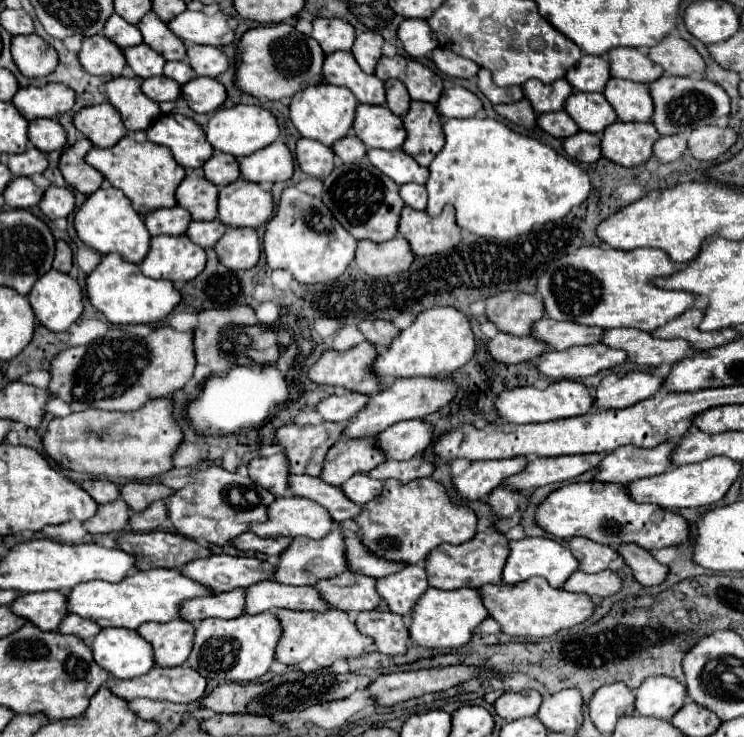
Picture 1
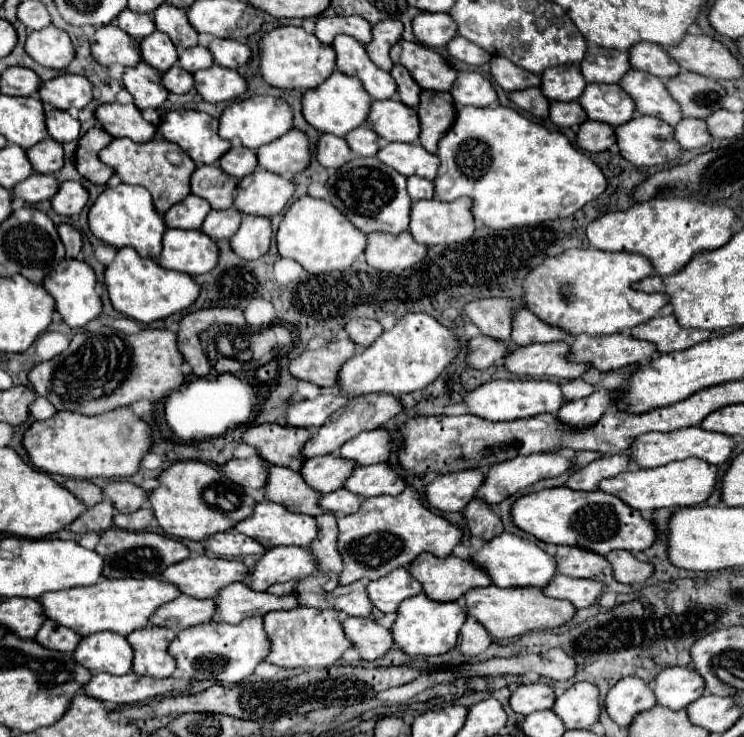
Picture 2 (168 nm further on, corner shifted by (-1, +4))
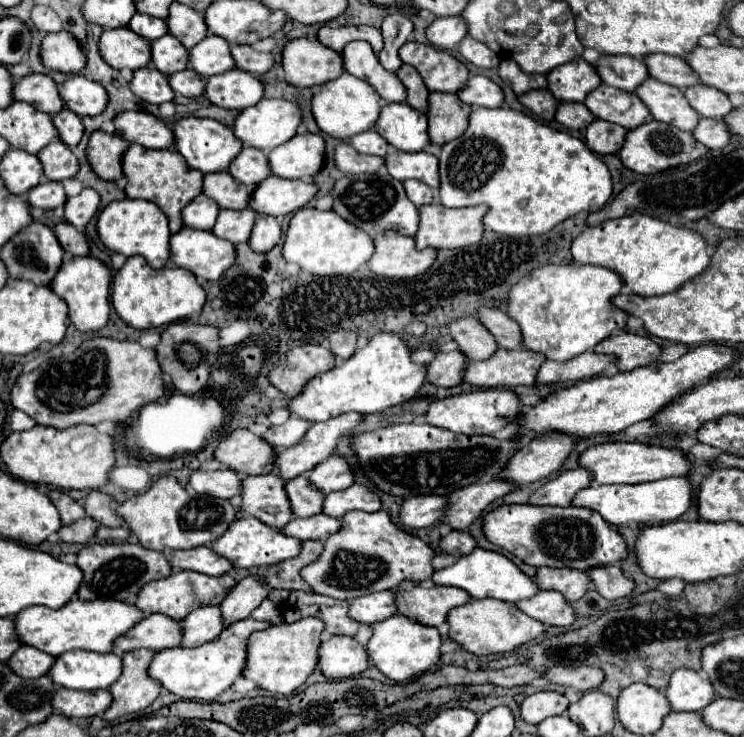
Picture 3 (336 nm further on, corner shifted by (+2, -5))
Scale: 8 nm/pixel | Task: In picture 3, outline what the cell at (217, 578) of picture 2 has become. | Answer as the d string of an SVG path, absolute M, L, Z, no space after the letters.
M174 571L172 575L142 587L142 591L138 593L138 599L136 599L136 607L146 615L148 613L150 615L162 613L162 615L166 615L174 621L182 621L190 611L194 611L198 607L220 605L234 585L236 585L236 581L230 575L208 577L208 575L202 575L202 573L196 573L196 571Z

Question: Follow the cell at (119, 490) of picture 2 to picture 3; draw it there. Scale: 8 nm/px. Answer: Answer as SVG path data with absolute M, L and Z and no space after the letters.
M90 491L88 493L84 509L86 509L86 515L92 517L94 521L98 521L100 525L106 525L106 527L120 527L120 525L124 525L124 521L114 511L112 497L108 497L108 495L100 493L100 491Z

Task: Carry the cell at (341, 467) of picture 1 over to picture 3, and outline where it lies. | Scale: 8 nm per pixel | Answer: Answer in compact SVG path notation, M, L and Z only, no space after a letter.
M298 477L292 481L286 481L286 495L290 499L290 507L296 517L310 517L320 513L324 495L314 489L314 485L308 483L306 477Z

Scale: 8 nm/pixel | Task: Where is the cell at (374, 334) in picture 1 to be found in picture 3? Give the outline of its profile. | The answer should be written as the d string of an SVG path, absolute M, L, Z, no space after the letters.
M334 331L328 335L328 343L330 343L330 351L338 357L338 359L348 359L354 355L356 349L356 341L358 335L354 331Z

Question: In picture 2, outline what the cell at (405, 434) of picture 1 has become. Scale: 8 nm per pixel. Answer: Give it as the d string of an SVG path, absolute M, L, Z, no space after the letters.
M377 428L371 432L361 432L353 440L345 442L339 450L339 456L355 460L359 466L387 462L395 448L395 438L385 430Z

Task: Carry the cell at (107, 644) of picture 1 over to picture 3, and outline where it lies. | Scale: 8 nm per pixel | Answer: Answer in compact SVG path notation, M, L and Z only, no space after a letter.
M66 651L50 667L50 679L56 687L76 691L108 689L122 671L122 659L116 653Z

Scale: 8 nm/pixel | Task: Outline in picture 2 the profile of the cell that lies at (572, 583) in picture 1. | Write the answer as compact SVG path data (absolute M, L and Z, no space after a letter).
M557 574L543 592L551 598L565 598L575 604L575 608L585 608L597 602L605 584L595 578L569 578L565 574Z

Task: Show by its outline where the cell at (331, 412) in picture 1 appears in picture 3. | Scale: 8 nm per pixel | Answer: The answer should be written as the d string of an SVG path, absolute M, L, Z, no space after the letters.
M290 417L286 423L282 425L276 425L276 427L270 427L262 439L272 445L274 449L280 449L280 447L292 447L296 445L302 435L308 431L312 423L310 421L304 421L304 419L296 419L296 417Z

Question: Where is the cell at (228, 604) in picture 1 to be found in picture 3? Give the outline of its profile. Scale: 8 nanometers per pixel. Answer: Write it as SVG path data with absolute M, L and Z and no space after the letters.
M146 615L130 631L114 641L116 653L128 653L134 649L152 649L162 651L178 647L182 641L180 623L166 615Z

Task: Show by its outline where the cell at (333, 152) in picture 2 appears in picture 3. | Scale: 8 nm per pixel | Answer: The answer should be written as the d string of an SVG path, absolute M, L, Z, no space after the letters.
M342 143L334 153L336 165L344 173L376 173L382 167L382 157L378 155L362 155L350 147L350 143Z

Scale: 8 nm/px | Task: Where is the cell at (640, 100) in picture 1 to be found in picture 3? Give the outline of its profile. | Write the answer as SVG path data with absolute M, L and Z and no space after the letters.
M648 77L636 89L636 95L648 105L656 121L666 121L684 131L692 131L700 121L700 115L690 107L690 103L686 103L686 97L680 89L656 81L654 77Z

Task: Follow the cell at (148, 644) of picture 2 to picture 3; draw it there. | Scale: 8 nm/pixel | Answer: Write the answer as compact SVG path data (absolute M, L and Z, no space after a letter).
M130 651L122 655L122 675L110 685L112 705L104 711L104 721L114 721L122 715L142 711L158 697L160 685L148 679L146 671L152 655L154 651Z

